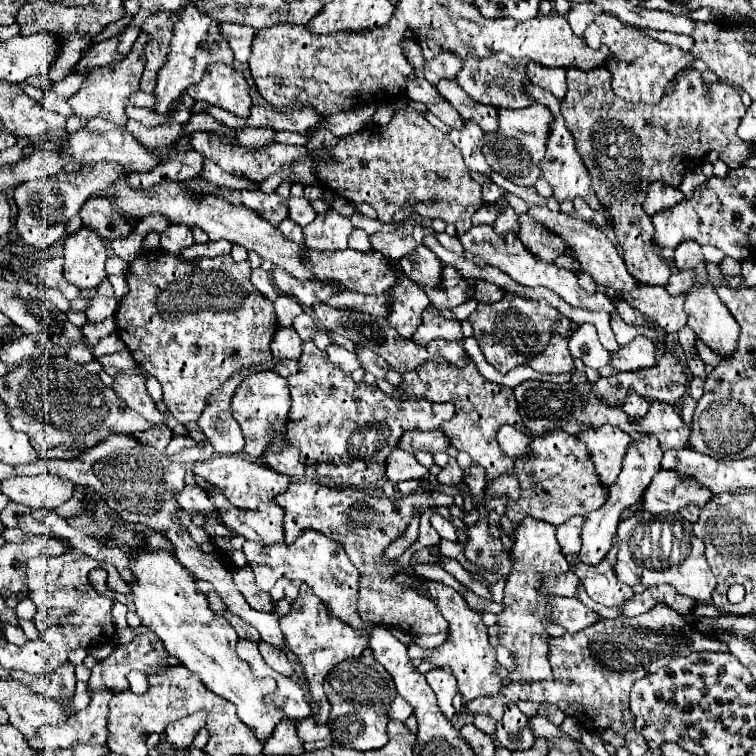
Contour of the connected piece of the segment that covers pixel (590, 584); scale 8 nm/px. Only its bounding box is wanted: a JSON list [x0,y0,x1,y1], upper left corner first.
[569,537,633,607]

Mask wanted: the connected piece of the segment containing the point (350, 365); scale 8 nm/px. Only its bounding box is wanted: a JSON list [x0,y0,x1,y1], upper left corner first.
[327,343,359,373]

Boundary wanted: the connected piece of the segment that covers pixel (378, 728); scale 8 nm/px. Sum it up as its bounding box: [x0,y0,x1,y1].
[325,653,397,751]

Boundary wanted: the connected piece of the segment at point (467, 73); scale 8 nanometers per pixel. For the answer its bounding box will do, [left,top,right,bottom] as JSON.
[455,53,533,109]

